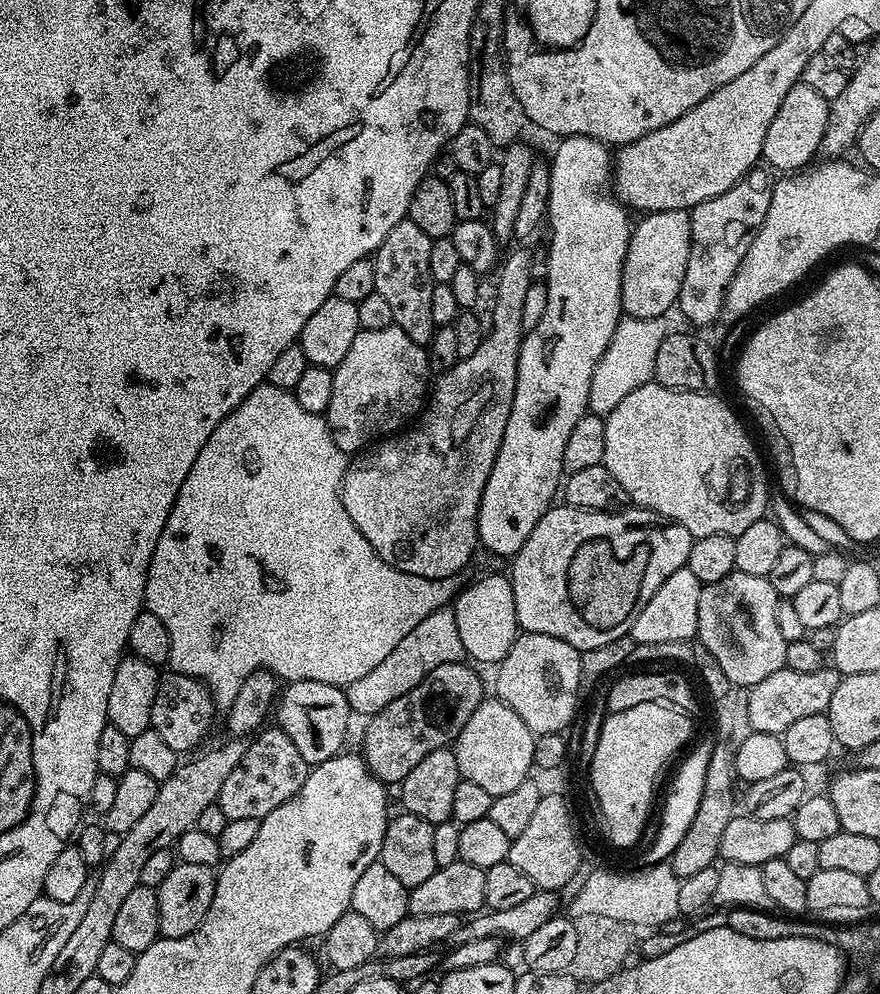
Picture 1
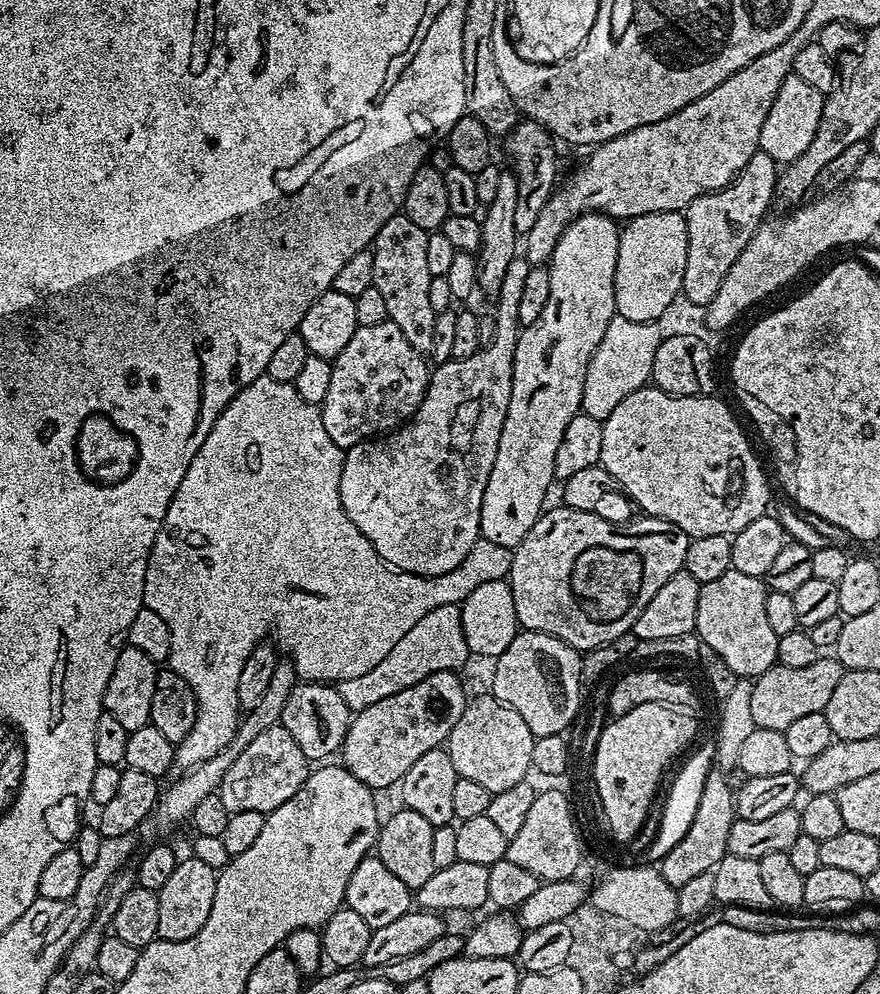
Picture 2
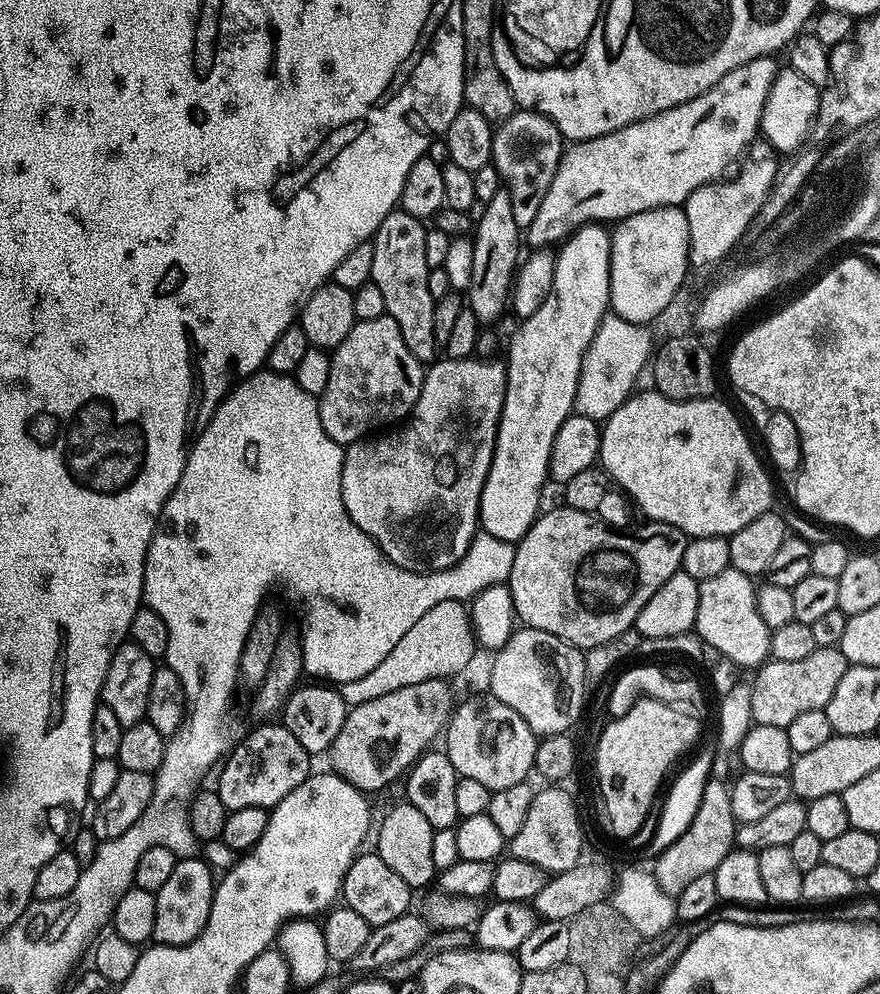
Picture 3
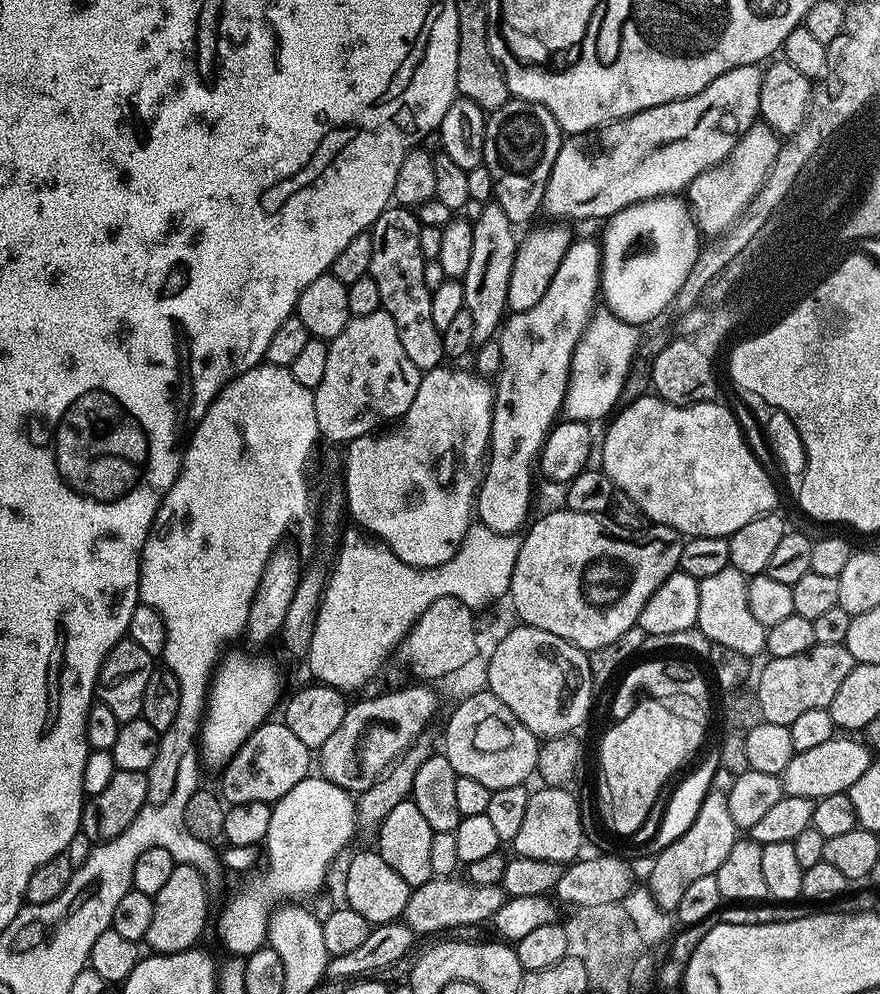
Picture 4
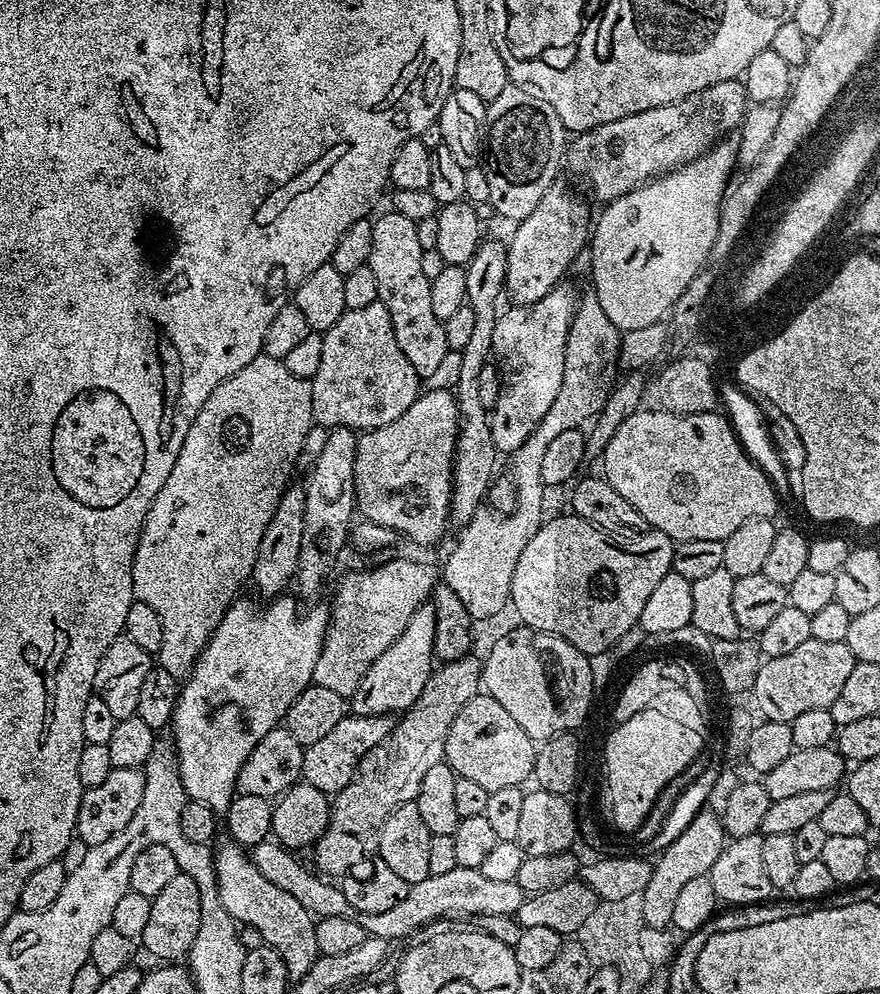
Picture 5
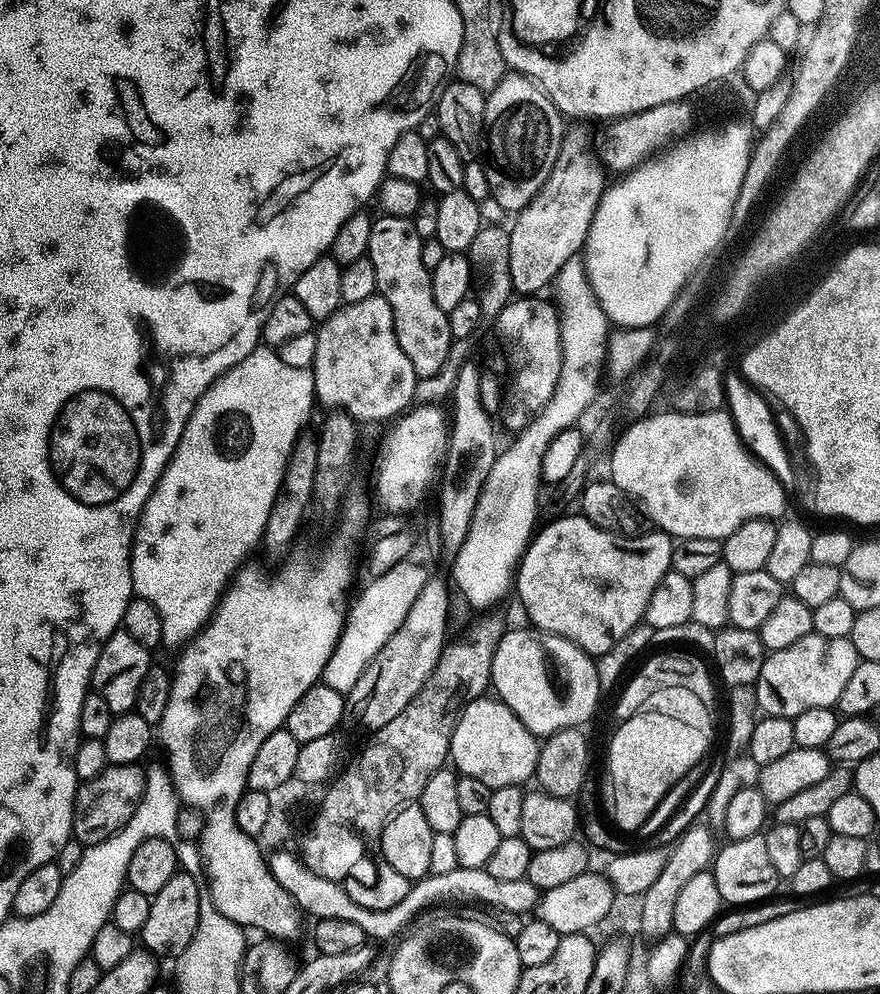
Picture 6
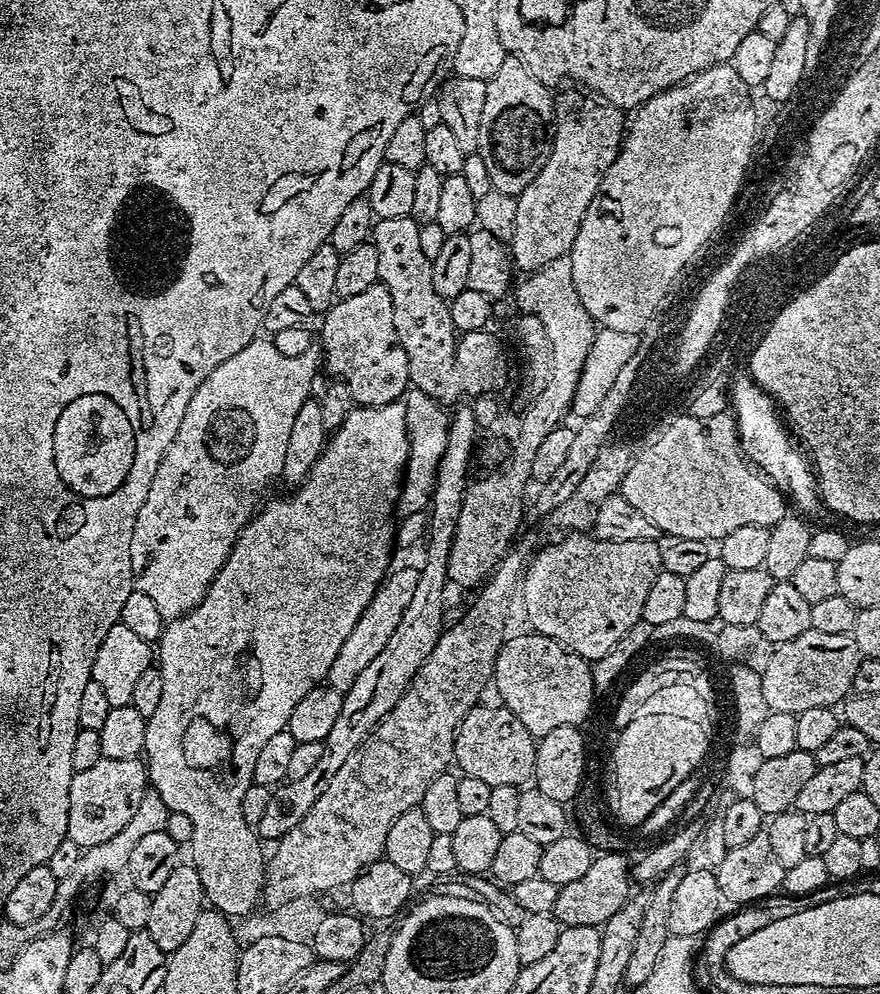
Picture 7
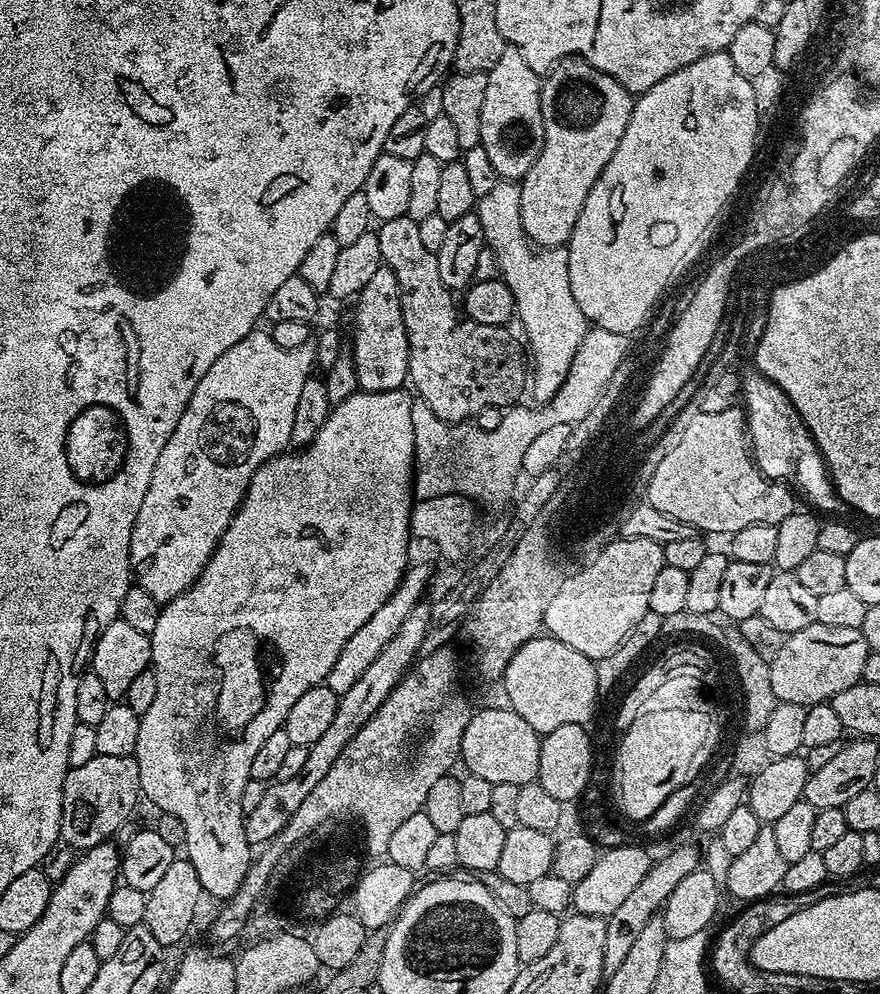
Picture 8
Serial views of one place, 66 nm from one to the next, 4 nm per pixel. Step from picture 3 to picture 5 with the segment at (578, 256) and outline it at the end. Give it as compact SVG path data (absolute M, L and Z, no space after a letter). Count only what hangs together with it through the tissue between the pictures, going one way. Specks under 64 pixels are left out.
M557 286L546 298L538 298L538 302L508 306L497 315L492 352L503 373L503 383L498 402L490 409L493 446L497 453L517 452L538 422L546 418L546 410L554 406L554 398L558 398L558 390L562 390L566 338L576 306L577 301L572 300L564 286Z

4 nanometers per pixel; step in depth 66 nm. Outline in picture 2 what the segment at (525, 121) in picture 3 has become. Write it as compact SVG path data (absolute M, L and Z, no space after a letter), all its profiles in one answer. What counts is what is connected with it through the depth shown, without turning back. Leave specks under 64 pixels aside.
M521 119L516 127L508 133L503 141L508 151L510 170L516 175L518 182L518 211L514 214L514 226L517 233L526 234L534 222L538 222L538 214L542 214L542 206L546 206L557 187L556 181L556 147L557 141L552 133L547 132L541 124L533 120Z

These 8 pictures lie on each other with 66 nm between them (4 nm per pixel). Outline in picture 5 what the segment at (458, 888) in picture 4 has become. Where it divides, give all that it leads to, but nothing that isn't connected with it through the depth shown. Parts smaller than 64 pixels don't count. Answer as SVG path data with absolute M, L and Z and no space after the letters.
M457 865L449 873L428 876L422 882L412 884L406 898L402 898L393 909L384 910L381 914L361 912L357 915L357 920L367 935L382 937L390 942L394 938L408 935L424 924L431 925L439 920L460 918L456 916L482 916L481 918L514 916L525 899L526 893L515 880L491 881L478 868Z

